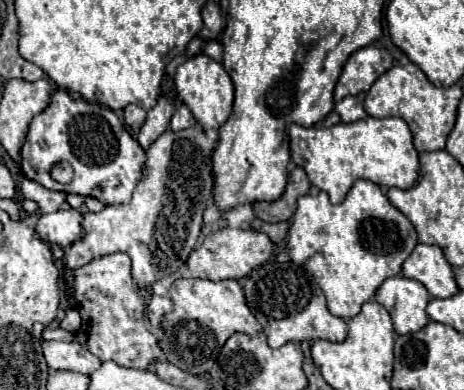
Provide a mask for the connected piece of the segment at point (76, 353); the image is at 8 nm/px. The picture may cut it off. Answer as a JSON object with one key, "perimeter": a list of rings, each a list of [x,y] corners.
{"perimeter":[[[43,342],[43,356],[51,370],[73,370],[81,374],[93,374],[101,366],[101,362],[79,342]]]}

